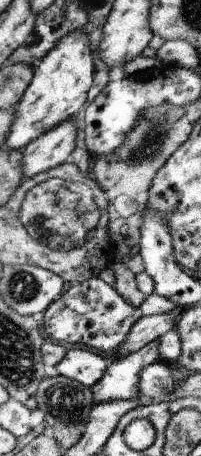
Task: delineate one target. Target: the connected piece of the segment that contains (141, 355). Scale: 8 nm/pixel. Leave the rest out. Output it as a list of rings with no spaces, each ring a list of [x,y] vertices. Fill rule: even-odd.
[[[159,339],[140,347],[137,351],[110,361],[97,383],[90,387],[92,401],[119,401],[137,397],[137,377],[141,367],[159,359]]]

